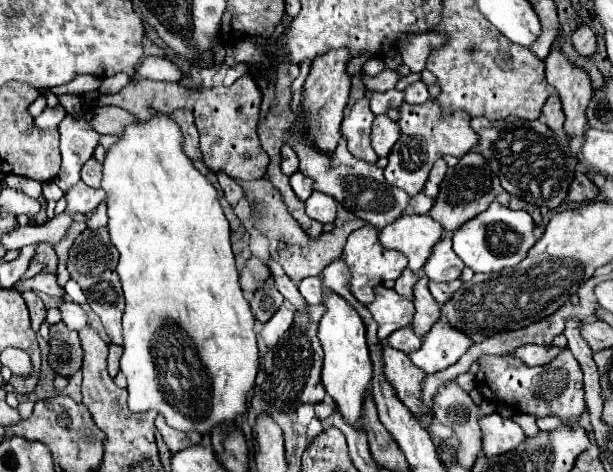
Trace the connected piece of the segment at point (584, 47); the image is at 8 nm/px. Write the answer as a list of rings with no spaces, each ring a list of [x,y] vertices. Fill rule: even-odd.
[[[580,25],[574,33],[572,33],[572,45],[576,49],[578,55],[590,57],[596,51],[596,35],[592,31],[592,27]]]

